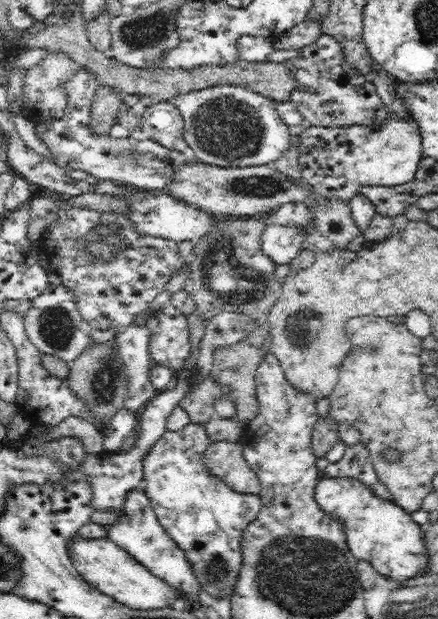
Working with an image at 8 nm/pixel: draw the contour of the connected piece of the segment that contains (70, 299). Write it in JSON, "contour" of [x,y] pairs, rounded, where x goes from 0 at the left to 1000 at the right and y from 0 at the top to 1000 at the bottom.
{"contour":[[[144,457],[112,459],[94,477],[73,483],[73,496],[55,509],[55,530],[68,553],[87,561],[91,572],[130,577],[158,588],[205,556],[212,538],[203,520],[176,501],[176,478]]]}

